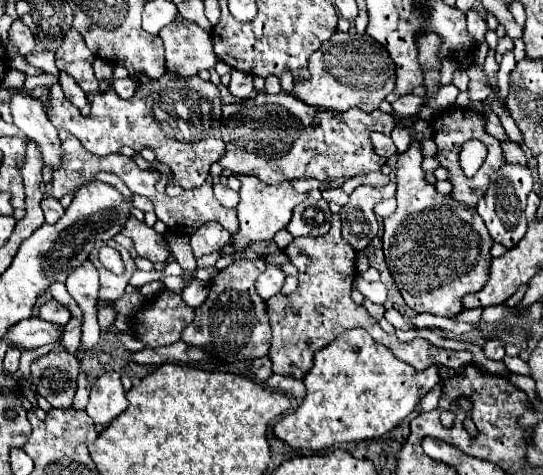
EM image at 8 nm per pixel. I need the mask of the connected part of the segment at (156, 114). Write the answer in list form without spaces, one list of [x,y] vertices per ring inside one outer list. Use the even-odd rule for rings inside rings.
[[[171,72],[159,80],[149,80],[143,74],[135,76],[141,82],[141,90],[131,100],[121,100],[117,94],[87,94],[91,111],[87,118],[65,98],[59,82],[49,90],[47,118],[57,130],[71,132],[91,154],[105,156],[119,152],[121,146],[141,150],[149,146],[155,150],[157,160],[167,164],[175,180],[185,190],[199,188],[209,174],[209,166],[217,162],[225,144],[219,134],[221,122],[221,94],[219,88],[201,80],[199,76],[181,78]]]

